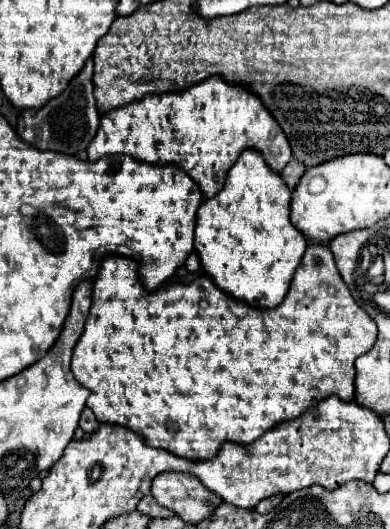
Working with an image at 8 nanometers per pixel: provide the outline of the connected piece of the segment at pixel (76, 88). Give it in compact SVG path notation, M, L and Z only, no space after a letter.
M88 61L84 69L68 83L68 87L58 97L50 99L44 107L36 111L32 109L22 111L16 123L18 135L36 149L50 149L50 151L58 151L66 155L84 157L80 153L84 153L88 143L94 139L98 121L100 121L96 99L92 95L92 89L94 89L92 75L94 75L94 67L92 67L92 61Z

